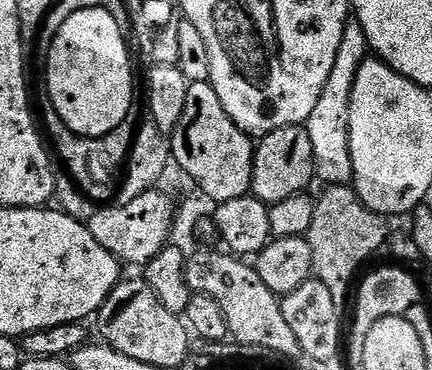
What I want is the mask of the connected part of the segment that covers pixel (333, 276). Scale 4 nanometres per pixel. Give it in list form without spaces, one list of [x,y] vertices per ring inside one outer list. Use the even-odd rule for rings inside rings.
[[[331,186],[326,191],[323,197],[320,195],[315,201],[313,226],[309,226],[306,237],[309,250],[313,250],[314,279],[329,286],[333,302],[339,313],[343,314],[349,308],[349,297],[352,295],[353,281],[356,279],[355,271],[370,256],[374,257],[378,253],[379,247],[385,242],[389,228],[388,225],[383,225],[386,224],[384,217],[363,205],[354,187]]]

